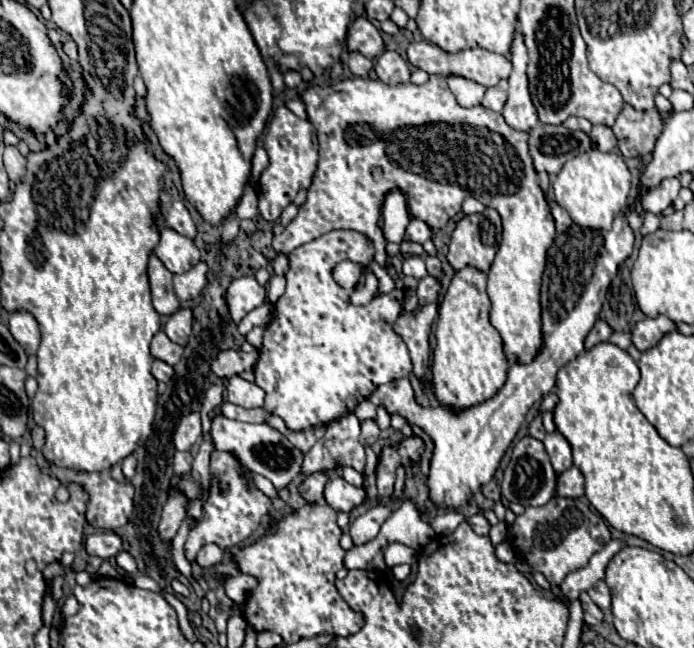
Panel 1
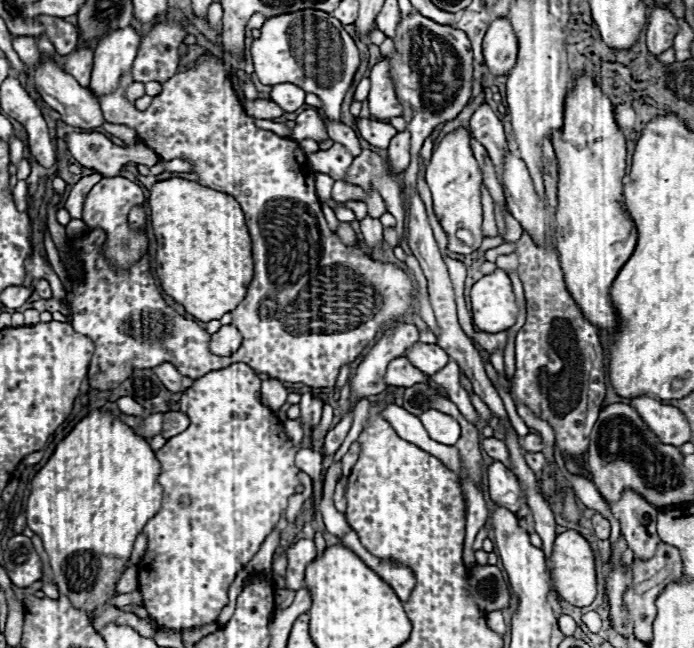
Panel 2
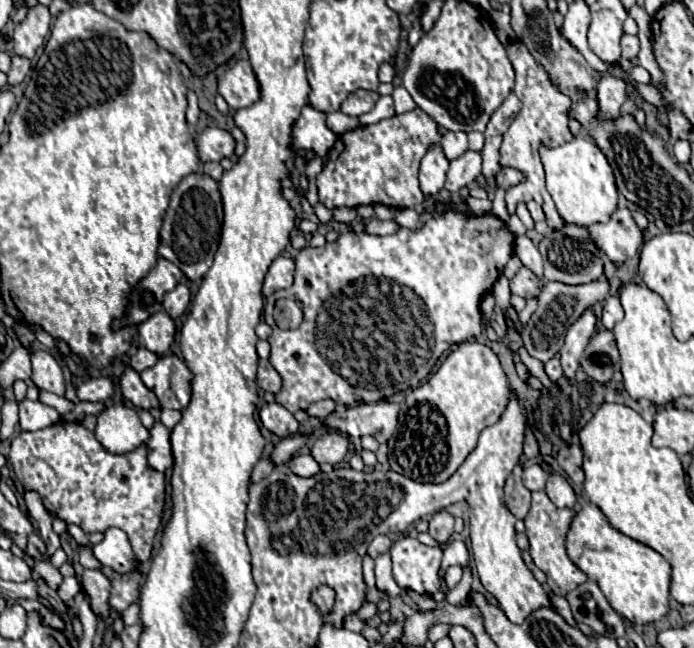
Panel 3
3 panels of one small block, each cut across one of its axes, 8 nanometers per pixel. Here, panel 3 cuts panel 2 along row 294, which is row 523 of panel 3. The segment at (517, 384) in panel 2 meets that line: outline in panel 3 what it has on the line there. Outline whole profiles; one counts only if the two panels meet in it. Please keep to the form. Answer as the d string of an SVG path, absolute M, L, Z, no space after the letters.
M532 492L532 508L526 516L526 536L530 542L530 556L534 564L546 574L548 586L556 596L566 596L576 586L586 582L586 574L576 568L576 564L566 554L566 532L570 528L570 522L574 518L574 508L556 508L546 492Z

